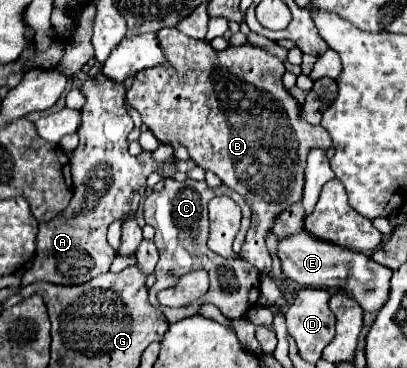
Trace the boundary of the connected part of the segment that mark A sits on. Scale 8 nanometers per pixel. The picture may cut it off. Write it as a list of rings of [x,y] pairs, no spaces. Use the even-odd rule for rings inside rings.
[[[99,70],[83,82],[81,92],[85,96],[85,104],[81,108],[83,122],[77,130],[79,146],[71,158],[73,198],[69,202],[69,214],[59,214],[49,224],[39,224],[35,260],[31,270],[23,274],[21,286],[39,280],[75,286],[109,272],[115,258],[115,252],[105,238],[109,224],[135,214],[151,172],[157,168],[161,168],[167,176],[177,172],[173,168],[175,158],[157,164],[153,162],[151,152],[143,152],[139,156],[131,156],[127,152],[127,136],[133,130],[133,120],[125,108],[125,84],[117,84],[107,76],[101,76]]]

